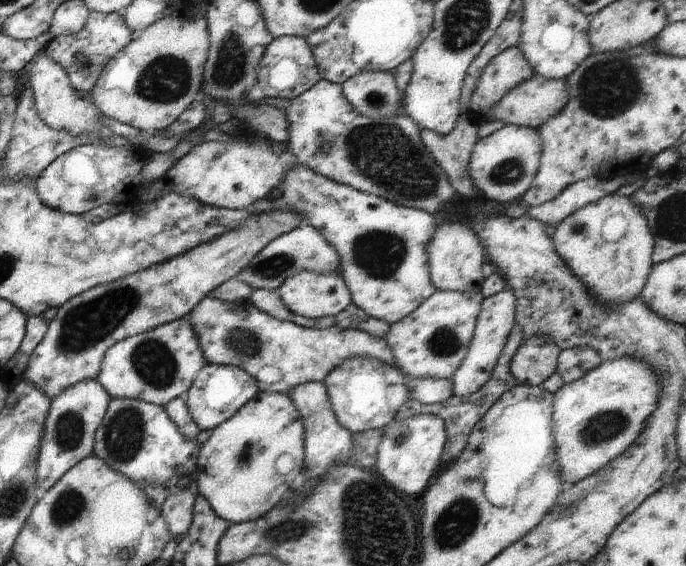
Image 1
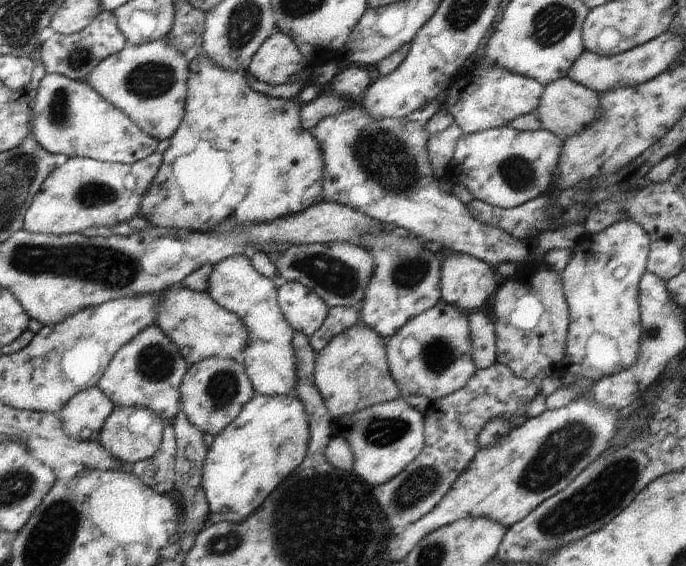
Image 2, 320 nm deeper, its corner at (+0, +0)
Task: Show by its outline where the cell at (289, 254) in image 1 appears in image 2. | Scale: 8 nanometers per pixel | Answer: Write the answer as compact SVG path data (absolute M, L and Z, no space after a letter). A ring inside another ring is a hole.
M332 242L331 244L290 245L280 258L273 261L280 281L298 282L316 292L328 307L360 307L364 290L372 278L372 256L364 247L350 242Z

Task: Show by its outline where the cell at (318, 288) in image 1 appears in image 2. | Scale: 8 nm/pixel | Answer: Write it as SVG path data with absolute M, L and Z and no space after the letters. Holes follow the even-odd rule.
M282 281L277 290L277 300L286 322L294 331L308 337L320 329L330 310L316 292L298 282Z

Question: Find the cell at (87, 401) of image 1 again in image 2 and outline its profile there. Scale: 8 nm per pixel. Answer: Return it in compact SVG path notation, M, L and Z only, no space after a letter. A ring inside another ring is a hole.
M94 386L76 394L56 413L64 434L74 442L98 441L100 430L115 405Z

